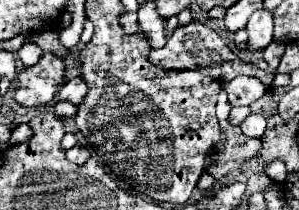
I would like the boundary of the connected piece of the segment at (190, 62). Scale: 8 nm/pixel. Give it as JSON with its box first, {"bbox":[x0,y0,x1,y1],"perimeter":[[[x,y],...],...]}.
{"bbox":[148,21,274,87],"perimeter":[[[190,21],[188,25],[176,27],[172,37],[166,41],[166,45],[160,49],[152,49],[148,57],[152,63],[158,63],[158,67],[162,67],[162,69],[196,69],[196,71],[202,71],[204,75],[210,75],[224,83],[232,81],[238,75],[248,75],[248,77],[258,77],[268,87],[274,79],[272,71],[268,73],[256,65],[244,63],[236,55],[236,51],[232,51],[230,45],[214,29],[210,29],[206,23],[200,23],[200,21]]]}

